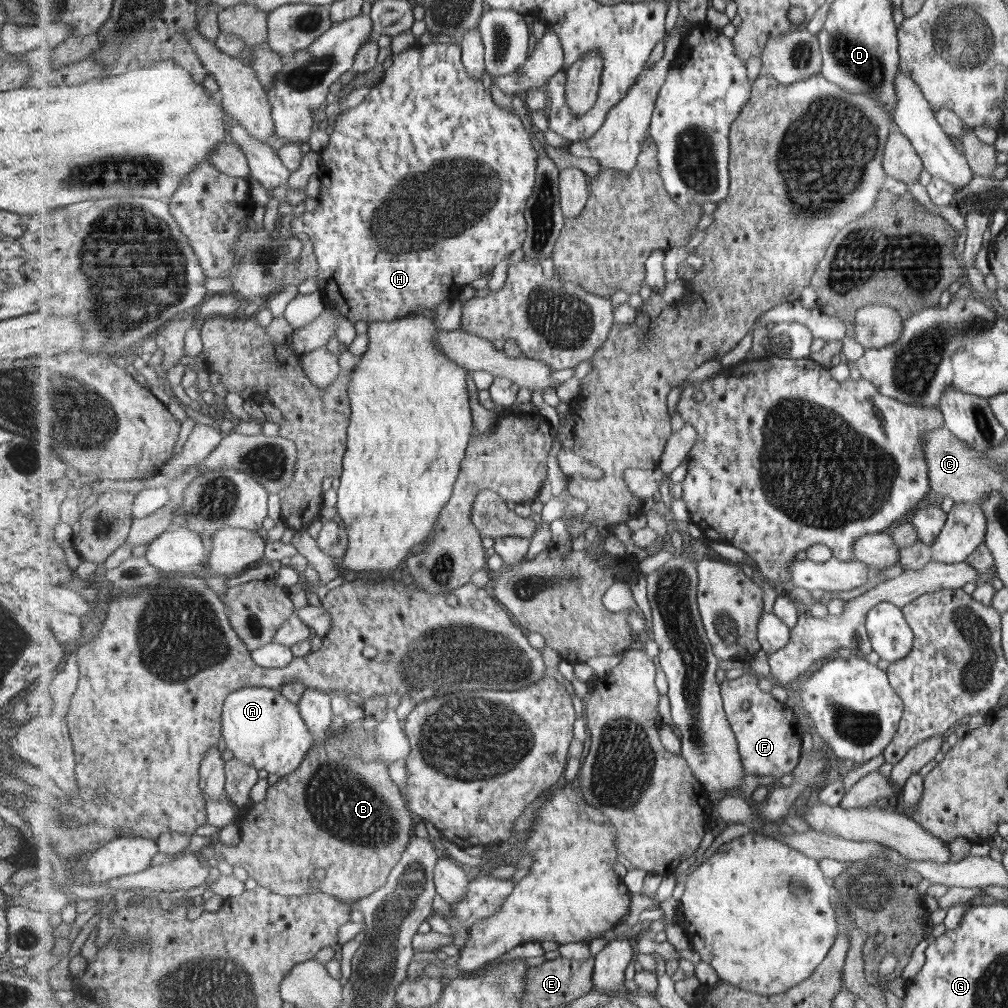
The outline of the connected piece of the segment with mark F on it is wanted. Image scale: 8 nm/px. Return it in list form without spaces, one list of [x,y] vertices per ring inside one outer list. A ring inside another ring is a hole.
[[[747,670],[745,674],[736,679],[727,679],[721,683],[722,698],[724,699],[727,719],[730,721],[731,729],[735,732],[738,740],[739,754],[743,762],[743,768],[747,774],[773,776],[778,780],[778,784],[786,781],[790,773],[801,760],[801,745],[807,742],[805,733],[799,728],[799,722],[793,710],[788,709],[787,704],[779,702],[773,697],[770,691],[763,692],[759,688],[759,679],[761,676]],[[745,702],[750,702],[750,709],[746,712]]]

